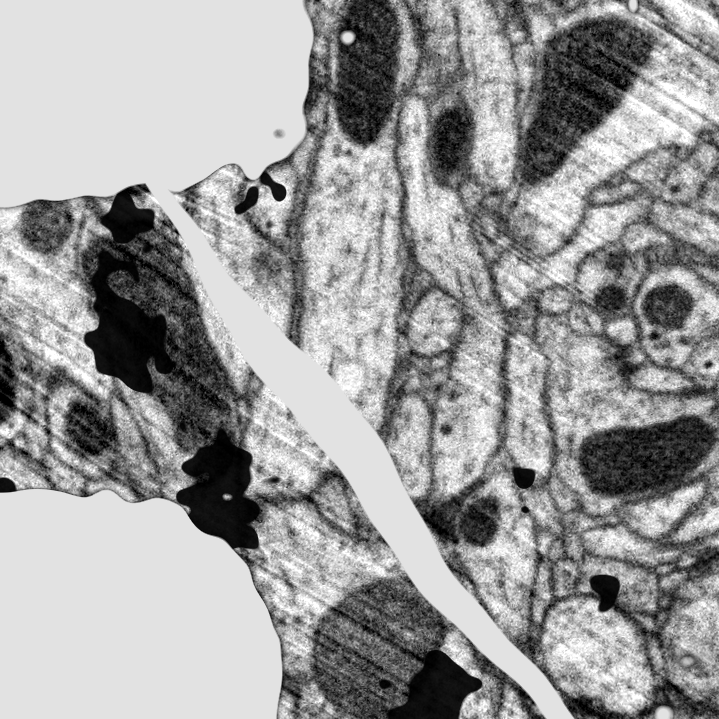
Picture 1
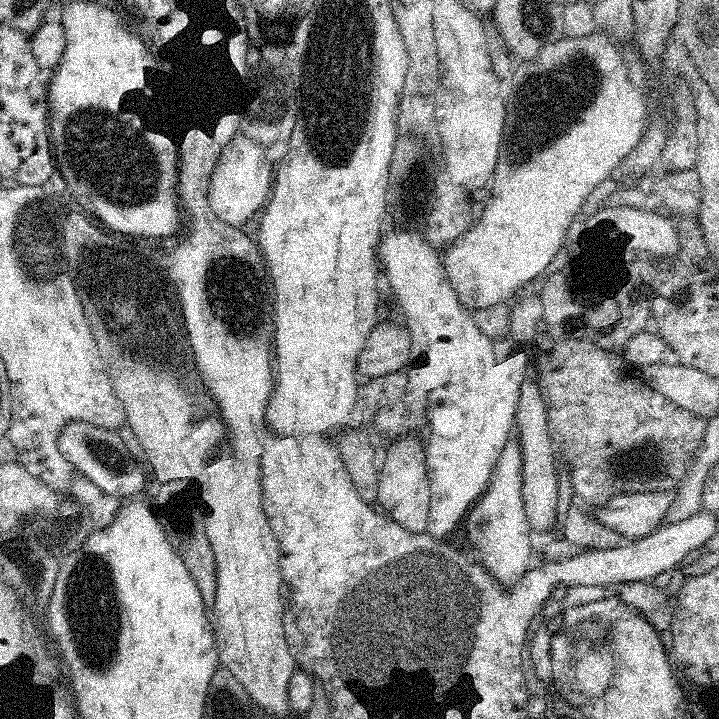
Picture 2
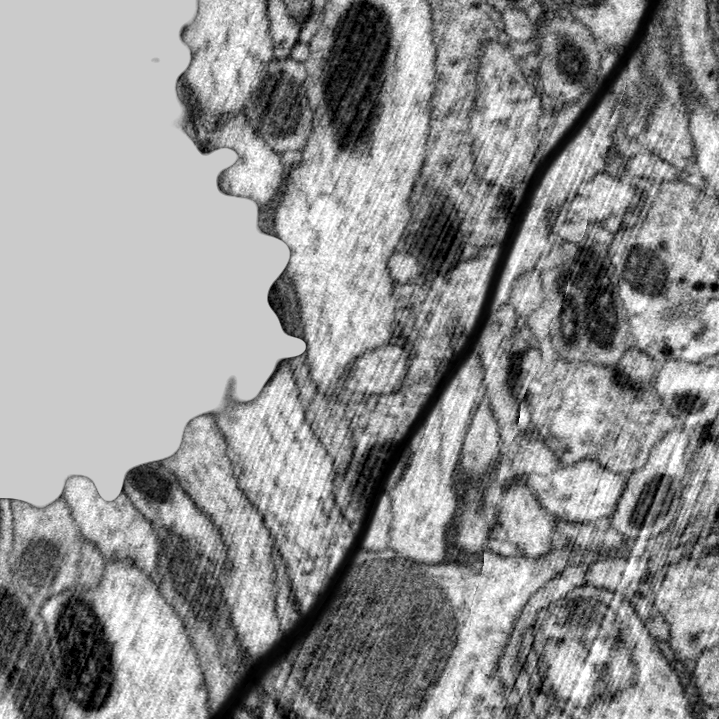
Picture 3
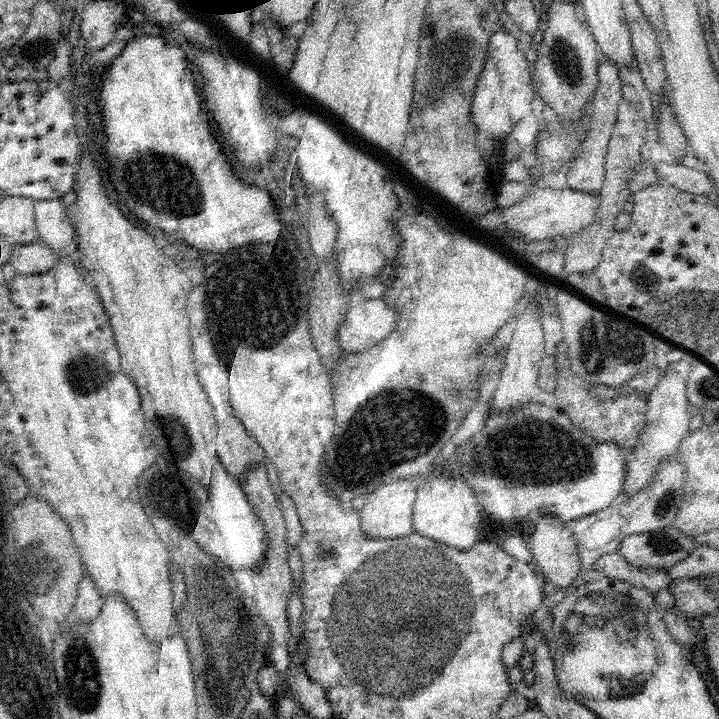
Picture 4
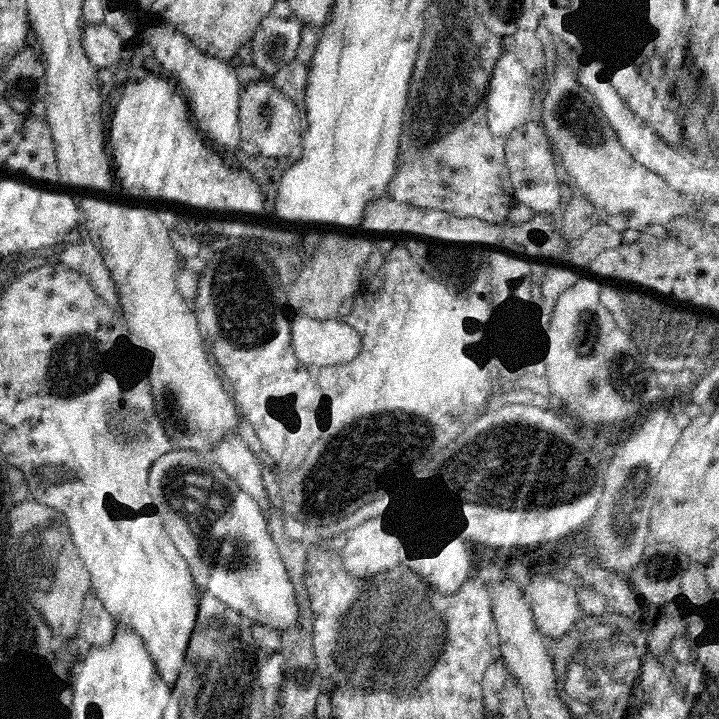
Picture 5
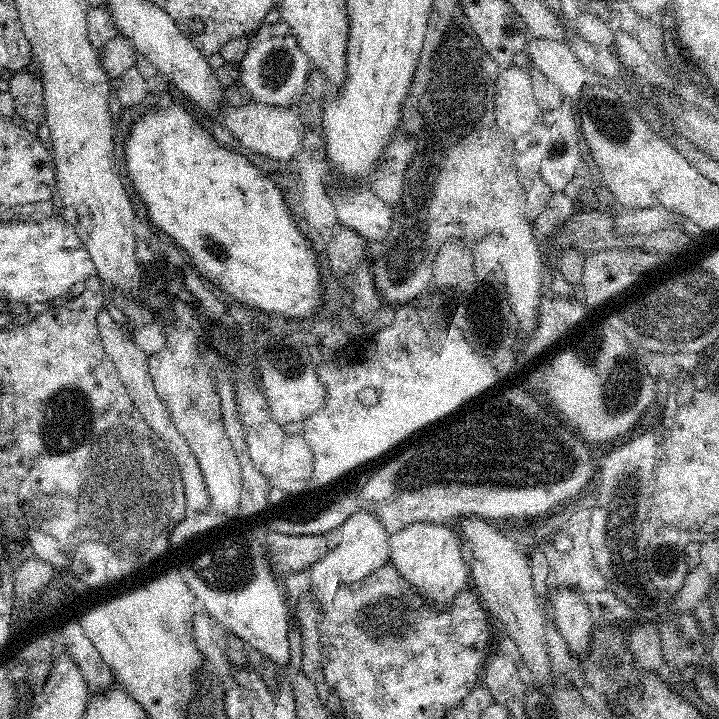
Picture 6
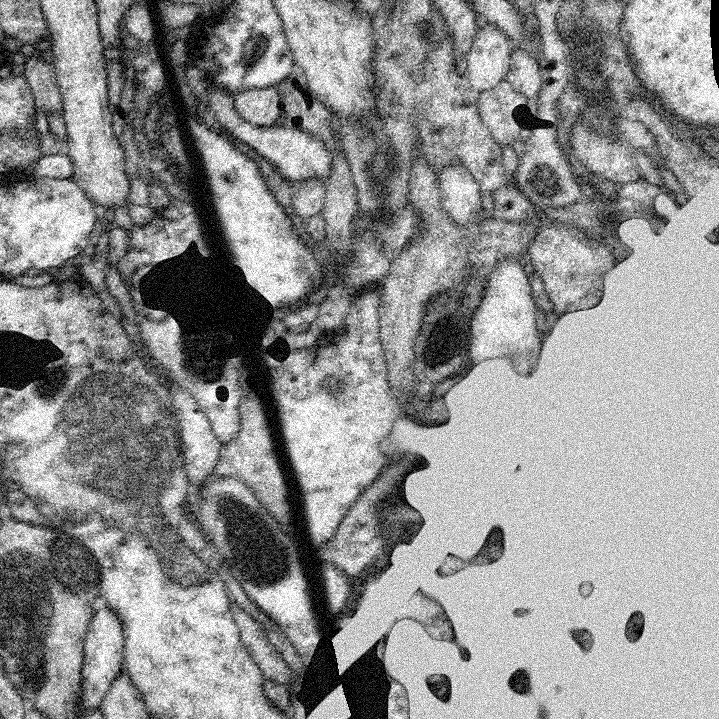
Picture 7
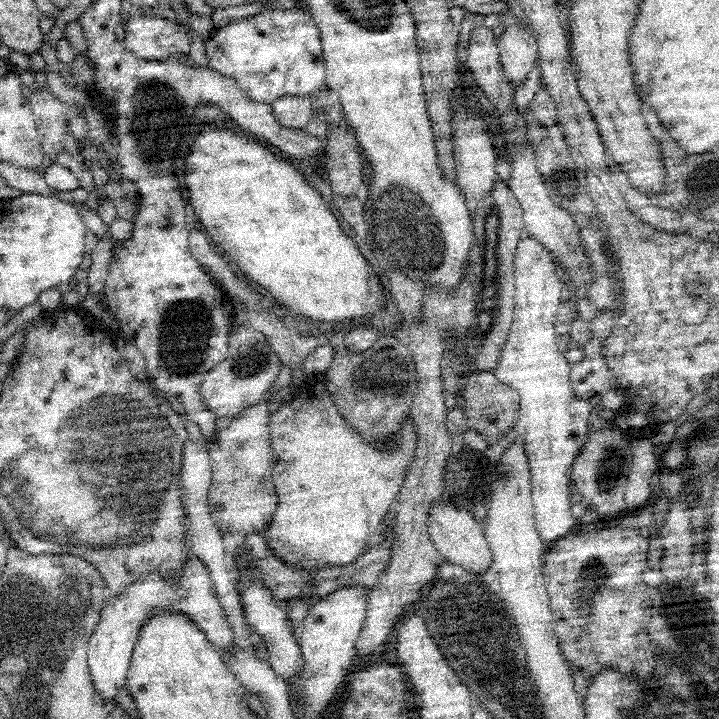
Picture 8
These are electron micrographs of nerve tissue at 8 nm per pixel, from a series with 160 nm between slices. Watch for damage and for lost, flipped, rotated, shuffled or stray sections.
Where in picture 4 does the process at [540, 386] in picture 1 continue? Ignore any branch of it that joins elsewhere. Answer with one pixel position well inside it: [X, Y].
[554, 548]

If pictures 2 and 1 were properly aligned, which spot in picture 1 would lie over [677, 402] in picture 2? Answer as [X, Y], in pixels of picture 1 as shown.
[676, 397]

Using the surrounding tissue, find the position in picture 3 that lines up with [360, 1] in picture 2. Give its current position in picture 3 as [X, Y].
[380, 11]

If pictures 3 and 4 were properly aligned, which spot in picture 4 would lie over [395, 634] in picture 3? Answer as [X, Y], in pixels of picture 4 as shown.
[423, 610]

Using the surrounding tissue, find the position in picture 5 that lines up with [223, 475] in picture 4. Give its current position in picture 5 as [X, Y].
[216, 486]

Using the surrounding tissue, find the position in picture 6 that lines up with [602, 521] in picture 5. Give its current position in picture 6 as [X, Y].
[599, 504]

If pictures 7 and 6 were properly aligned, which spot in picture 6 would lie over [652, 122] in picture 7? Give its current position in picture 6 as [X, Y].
[689, 136]

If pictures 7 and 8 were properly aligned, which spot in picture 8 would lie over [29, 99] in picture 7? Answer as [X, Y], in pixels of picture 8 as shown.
[26, 110]

